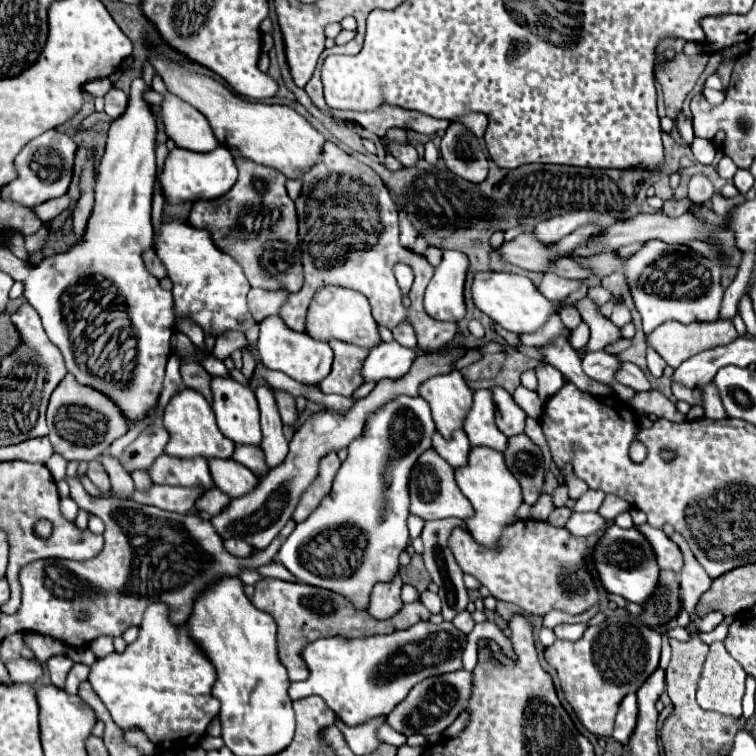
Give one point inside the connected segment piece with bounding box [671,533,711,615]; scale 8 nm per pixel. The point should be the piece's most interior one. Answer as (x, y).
(694, 581)

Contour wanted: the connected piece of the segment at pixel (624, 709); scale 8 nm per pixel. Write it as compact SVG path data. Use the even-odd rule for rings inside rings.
M629 693L621 705L619 705L619 713L615 719L615 731L613 731L613 739L617 739L619 743L627 743L633 735L635 723L639 717L639 705L637 705L637 695Z

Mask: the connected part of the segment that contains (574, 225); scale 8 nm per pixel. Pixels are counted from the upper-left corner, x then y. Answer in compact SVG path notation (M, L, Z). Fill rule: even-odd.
M569 211L567 215L551 217L543 223L539 223L535 227L533 235L535 235L535 239L539 239L543 243L553 243L553 241L559 241L565 235L573 233L575 229L579 229L583 225L589 225L589 223L605 229L605 227L611 227L619 221L623 221L623 219L615 219L613 215L599 213L599 211Z

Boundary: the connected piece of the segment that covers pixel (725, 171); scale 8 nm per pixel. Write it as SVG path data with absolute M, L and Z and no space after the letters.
M723 155L721 161L719 161L719 165L717 165L717 171L719 171L719 175L723 179L733 179L733 175L737 171L737 165L733 163L733 159L729 155Z

